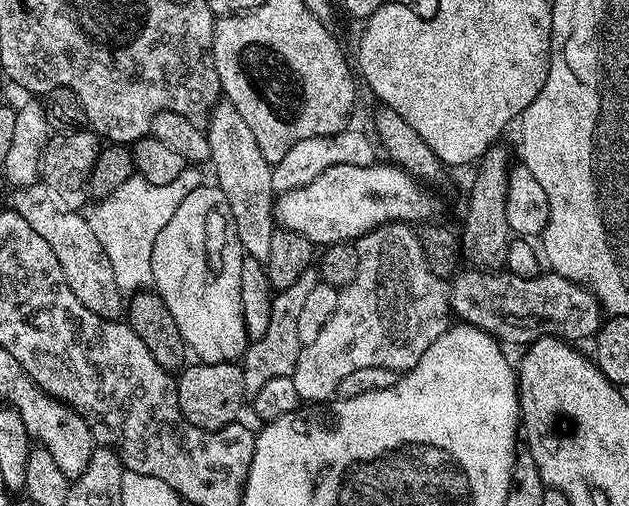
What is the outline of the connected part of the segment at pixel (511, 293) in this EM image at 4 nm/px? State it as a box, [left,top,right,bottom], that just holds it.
[447,267,606,347]

